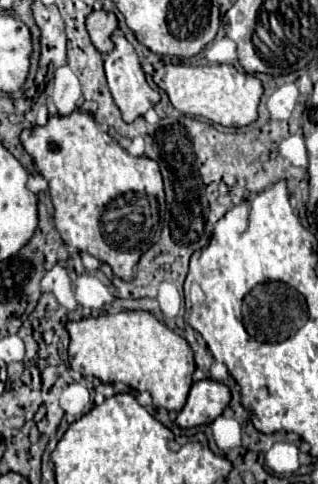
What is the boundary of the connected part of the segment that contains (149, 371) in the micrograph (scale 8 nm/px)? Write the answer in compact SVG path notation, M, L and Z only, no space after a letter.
M131 310L131 312L117 312L117 314L103 314L97 318L81 318L67 324L71 342L69 342L69 366L71 370L79 372L81 376L95 376L101 382L125 382L137 392L149 392L155 406L165 410L179 412L187 400L189 388L193 384L191 376L195 372L193 352L185 338L177 332L169 330L161 324L151 312L145 310Z

